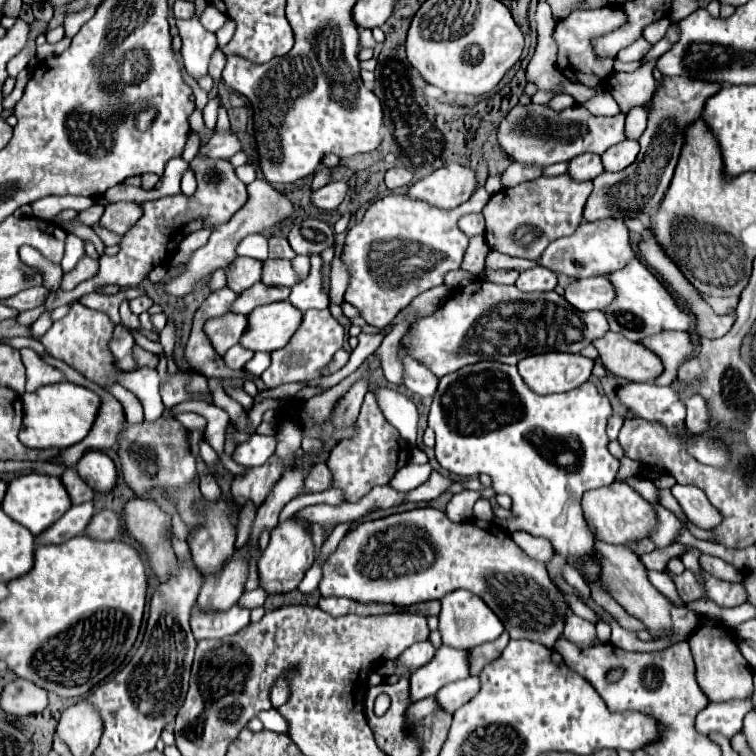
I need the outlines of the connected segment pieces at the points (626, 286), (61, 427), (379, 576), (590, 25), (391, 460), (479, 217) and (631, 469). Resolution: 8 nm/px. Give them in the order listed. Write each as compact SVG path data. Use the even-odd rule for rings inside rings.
M631 259L623 269L609 273L607 279L615 287L615 299L603 311L611 325L611 331L623 333L631 341L641 341L643 337L655 335L665 329L675 331L693 329L693 315L685 311L685 307L677 305L671 293L657 281L657 277L639 259Z
M61 381L53 385L43 385L33 393L23 393L23 427L19 431L19 439L27 447L47 449L47 447L71 447L87 437L93 427L97 409L101 405L99 397L81 385Z
M431 507L357 523L355 529L351 529L349 535L341 539L337 551L325 561L323 579L319 583L319 591L323 597L329 597L329 595L349 597L361 603L381 601L381 603L391 603L399 607L441 599L449 591L457 591L457 589L467 589L477 597L481 597L503 621L511 639L529 639L545 647L553 647L555 641L563 635L567 603L563 593L551 583L543 563L531 559L509 537L505 529L497 527L497 523L479 521L479 519L453 523L447 519L443 511L431 509Z
M603 7L603 9L573 11L569 15L569 19L559 21L557 27L555 27L555 35L553 37L555 37L557 47L559 47L557 67L559 67L561 73L565 73L565 77L569 81L583 83L583 85L589 85L589 87L597 89L597 95L593 99L585 101L585 107L589 107L589 113L593 113L593 115L617 115L619 113L617 101L605 89L605 81L613 73L613 59L597 59L593 55L591 39L595 39L597 35L605 35L605 33L621 27L621 23L625 23L625 13L621 9L617 9L617 7Z
M367 393L361 405L361 415L355 425L355 435L351 439L337 443L327 459L327 467L333 475L333 487L343 491L345 501L357 503L373 487L389 483L397 469L403 467L403 455L409 455L409 443L401 439L399 431L383 417L373 393ZM371 449L375 449L375 455Z
M469 213L469 215L463 215L459 219L459 227L461 231L467 235L467 237L473 237L473 235L479 235L485 231L485 221L483 221L483 213Z
M621 457L619 463L621 463L621 467L619 467L619 471L617 471L617 479L619 479L619 481L625 481L627 477L637 475L639 469L641 469L641 465L639 465L637 461L629 459L629 457Z

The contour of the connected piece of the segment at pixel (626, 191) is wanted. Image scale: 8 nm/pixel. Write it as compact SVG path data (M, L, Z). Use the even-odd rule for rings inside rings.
M687 75L663 77L651 101L645 105L647 129L639 137L641 151L637 159L629 167L625 167L621 173L601 173L599 177L593 179L593 193L587 199L583 219L599 221L605 217L617 217L617 219L639 217L647 223L649 215L659 207L671 183L681 147L685 145L685 129L701 117L703 103L711 95L715 95L719 89L721 89L721 83L691 79Z

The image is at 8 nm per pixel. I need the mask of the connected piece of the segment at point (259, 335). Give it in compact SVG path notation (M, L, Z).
M289 301L261 305L247 315L247 329L239 345L251 351L275 351L285 347L293 331L301 325L301 311Z

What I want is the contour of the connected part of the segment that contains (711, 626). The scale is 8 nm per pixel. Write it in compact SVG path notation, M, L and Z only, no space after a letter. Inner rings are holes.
M703 617L697 631L689 637L689 645L697 665L697 683L711 701L743 699L745 695L753 693L753 669L735 647L733 633L727 625L717 619Z

